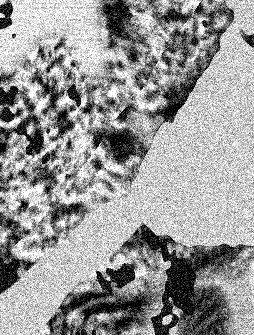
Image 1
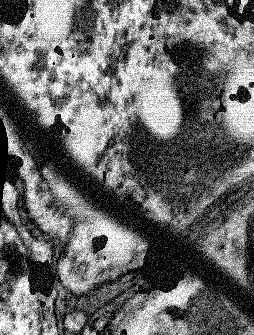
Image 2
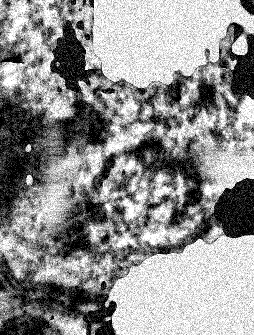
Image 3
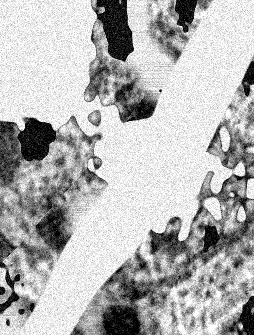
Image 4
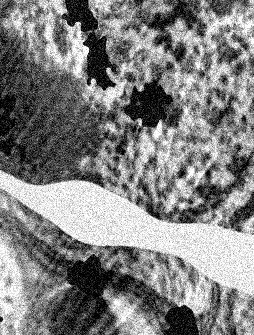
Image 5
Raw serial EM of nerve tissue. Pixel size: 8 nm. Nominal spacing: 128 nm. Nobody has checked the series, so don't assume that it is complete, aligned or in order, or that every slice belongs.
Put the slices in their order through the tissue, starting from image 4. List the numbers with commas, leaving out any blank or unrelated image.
4, 3, 1, 2, 5

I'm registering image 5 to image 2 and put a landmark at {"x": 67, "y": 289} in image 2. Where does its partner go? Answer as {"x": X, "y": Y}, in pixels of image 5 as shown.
{"x": 203, "y": 324}

